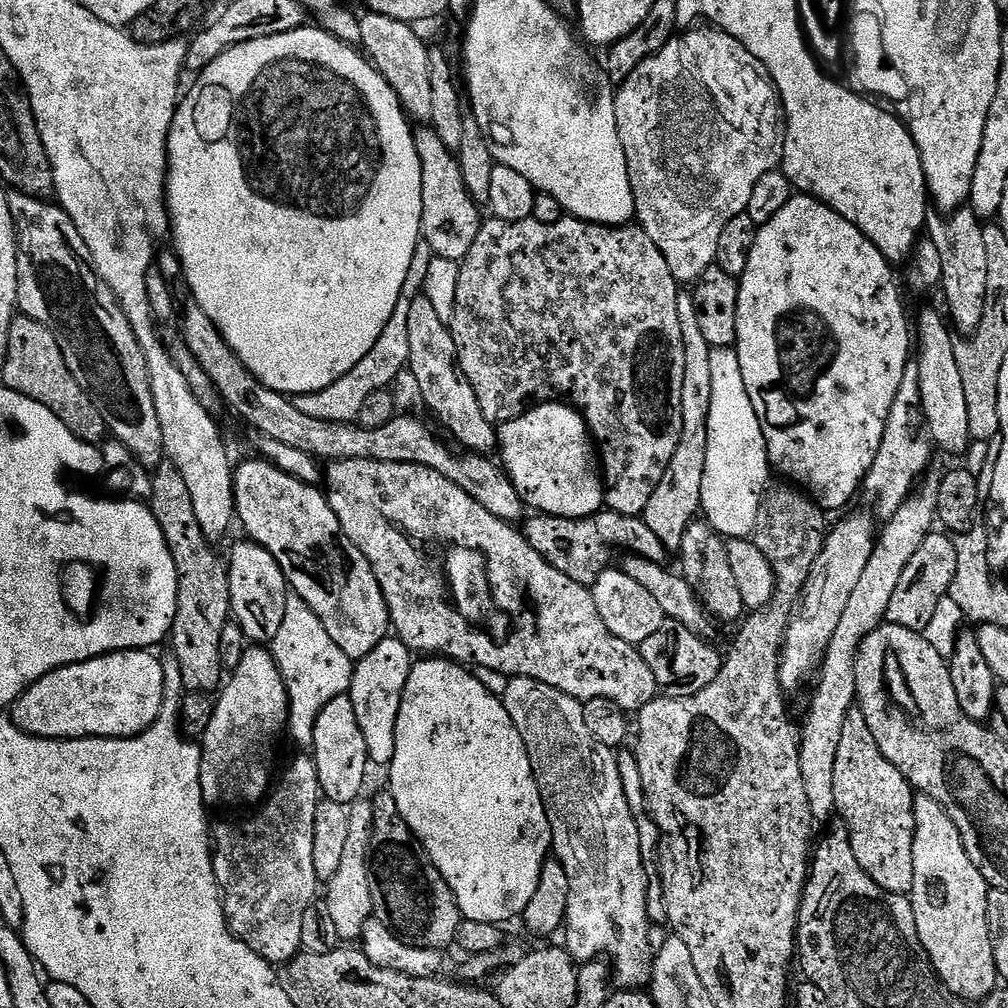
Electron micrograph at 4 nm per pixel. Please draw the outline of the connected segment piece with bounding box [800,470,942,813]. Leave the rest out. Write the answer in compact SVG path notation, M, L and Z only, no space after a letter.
M929 471L913 495L905 500L903 506L890 517L885 530L883 527L880 539L872 552L870 562L858 581L858 587L850 597L850 603L838 622L838 630L830 640L830 646L820 665L818 679L815 681L816 693L808 706L808 718L802 726L800 741L800 765L802 766L802 786L806 786L806 798L810 798L813 810L820 808L832 812L836 807L834 798L834 758L838 758L838 742L842 739L842 728L846 726L848 713L853 711L856 699L856 659L862 642L874 634L885 623L890 610L890 601L894 599L894 590L902 579L902 570L918 554L924 540L933 531L937 523L936 503L941 473Z

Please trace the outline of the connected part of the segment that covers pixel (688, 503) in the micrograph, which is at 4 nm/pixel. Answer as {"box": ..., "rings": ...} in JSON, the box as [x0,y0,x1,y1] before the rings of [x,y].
{"box":[642,294,713,550],"rings":[[[682,294],[678,298],[678,323],[682,326],[686,350],[686,370],[682,374],[682,438],[642,517],[646,526],[658,534],[658,542],[662,542],[662,546],[669,550],[678,550],[682,546],[682,534],[686,534],[701,511],[702,474],[706,474],[710,418],[710,354],[713,350],[698,326],[696,301],[691,295]]]}

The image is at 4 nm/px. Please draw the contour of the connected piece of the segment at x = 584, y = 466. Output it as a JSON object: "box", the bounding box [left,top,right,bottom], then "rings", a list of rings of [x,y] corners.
{"box":[498,402,605,520],"rings":[[[542,402],[498,428],[498,460],[533,513],[587,520],[605,507],[602,465],[588,424],[564,402]]]}

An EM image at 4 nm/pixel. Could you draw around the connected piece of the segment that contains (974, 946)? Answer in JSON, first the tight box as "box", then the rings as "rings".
{"box":[910,795,998,1002],"rings":[[[917,795],[915,797],[916,805],[914,806],[914,822],[916,823],[916,833],[914,834],[914,886],[910,893],[912,909],[914,910],[914,918],[918,922],[918,938],[922,942],[922,946],[926,950],[926,954],[930,958],[932,968],[936,971],[940,981],[945,988],[954,996],[960,997],[965,1002],[977,1000],[983,1002],[997,991],[998,973],[996,971],[996,959],[994,958],[994,950],[992,949],[992,935],[990,934],[990,926],[988,925],[988,897],[990,889],[988,883],[982,878],[982,874],[978,874],[978,866],[974,866],[974,862],[970,862],[970,854],[966,854],[966,846],[962,846],[962,838],[958,834],[958,830],[944,810],[938,806],[938,802],[934,802],[934,798],[929,796]]]}

